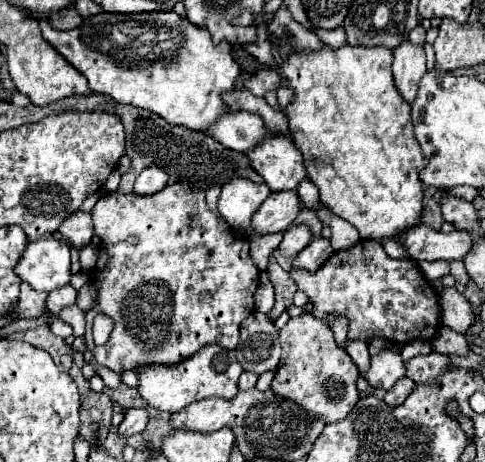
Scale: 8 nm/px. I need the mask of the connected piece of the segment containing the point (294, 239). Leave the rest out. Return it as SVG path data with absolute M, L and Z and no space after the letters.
M300 224L300 226L290 226L286 232L284 232L284 238L278 246L278 252L286 258L290 256L296 256L300 250L304 250L312 240L312 232L308 226Z

